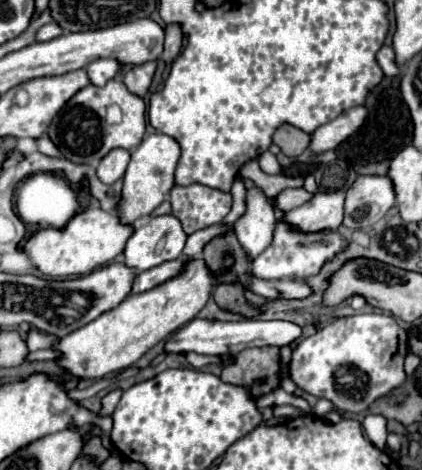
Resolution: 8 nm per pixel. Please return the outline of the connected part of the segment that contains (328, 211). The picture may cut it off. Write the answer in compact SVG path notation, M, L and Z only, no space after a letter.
M313 175L304 178L304 188L314 193L314 199L302 207L292 209L288 213L288 221L292 221L292 225L300 225L304 233L312 233L320 229L338 229L344 221L346 191L320 193Z

